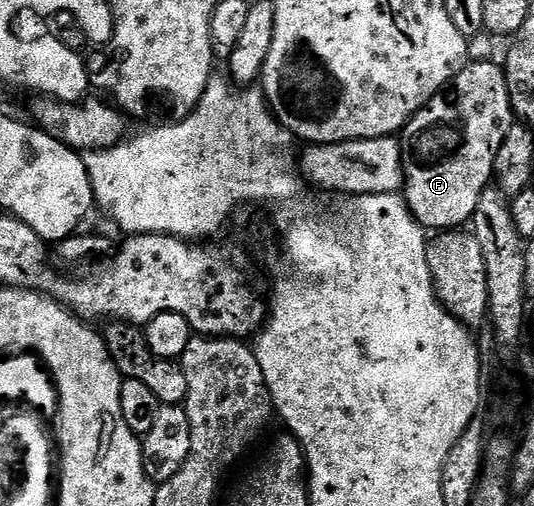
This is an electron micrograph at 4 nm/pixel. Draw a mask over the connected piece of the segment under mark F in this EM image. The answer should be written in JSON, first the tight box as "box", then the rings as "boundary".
{"box":[398,60,516,230],"boundary":[[[479,60],[476,64],[475,61],[468,63],[451,79],[441,95],[433,97],[406,124],[398,137],[403,159],[401,196],[416,222],[427,230],[459,230],[470,221],[481,194],[492,183],[497,150],[501,150],[501,142],[505,142],[505,134],[509,134],[516,120],[515,111],[511,109],[506,71],[500,65],[498,68],[487,60]]]}

